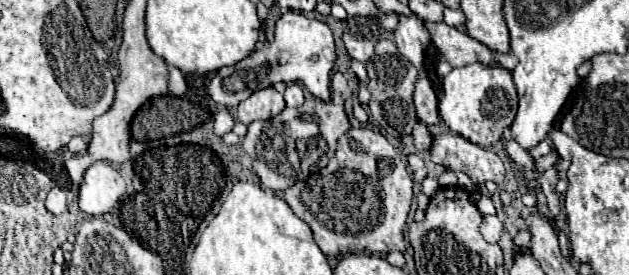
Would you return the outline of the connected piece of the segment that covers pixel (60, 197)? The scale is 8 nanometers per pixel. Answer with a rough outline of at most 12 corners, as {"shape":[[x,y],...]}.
{"shape":[[59,187],[47,193],[45,207],[53,215],[67,211],[67,195]]}

